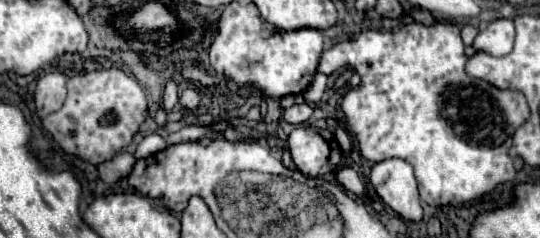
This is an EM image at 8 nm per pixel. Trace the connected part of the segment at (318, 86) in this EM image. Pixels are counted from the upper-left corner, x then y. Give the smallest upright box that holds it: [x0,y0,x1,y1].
[304,73,328,103]

